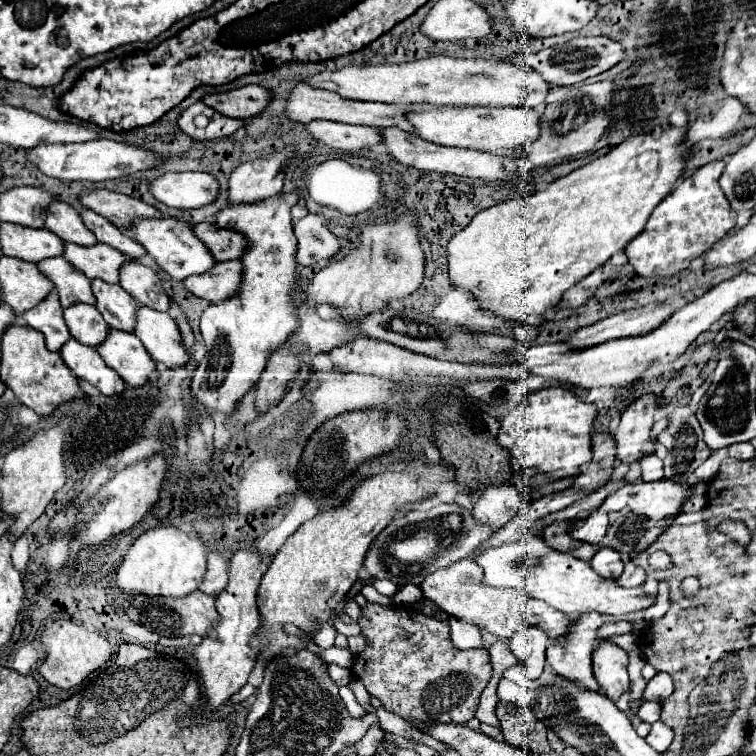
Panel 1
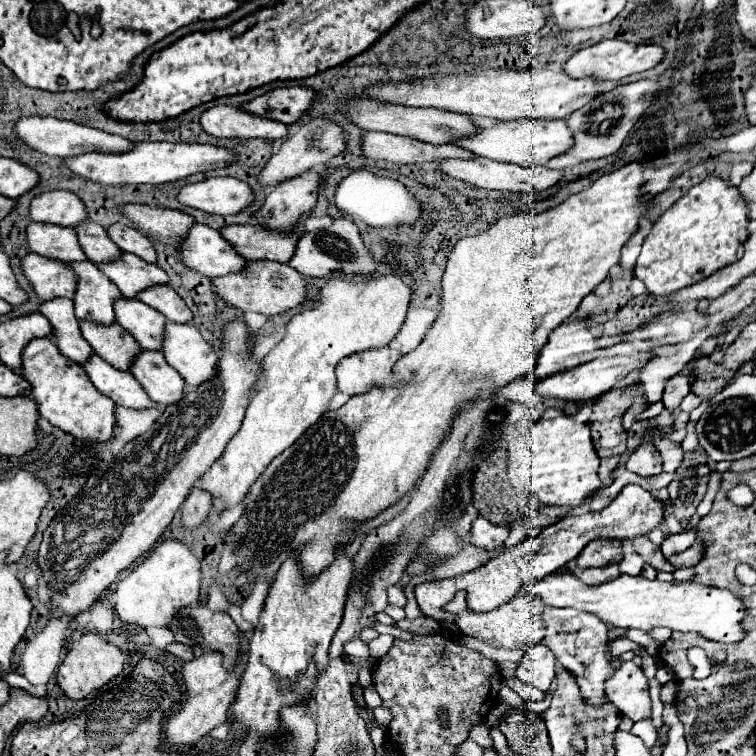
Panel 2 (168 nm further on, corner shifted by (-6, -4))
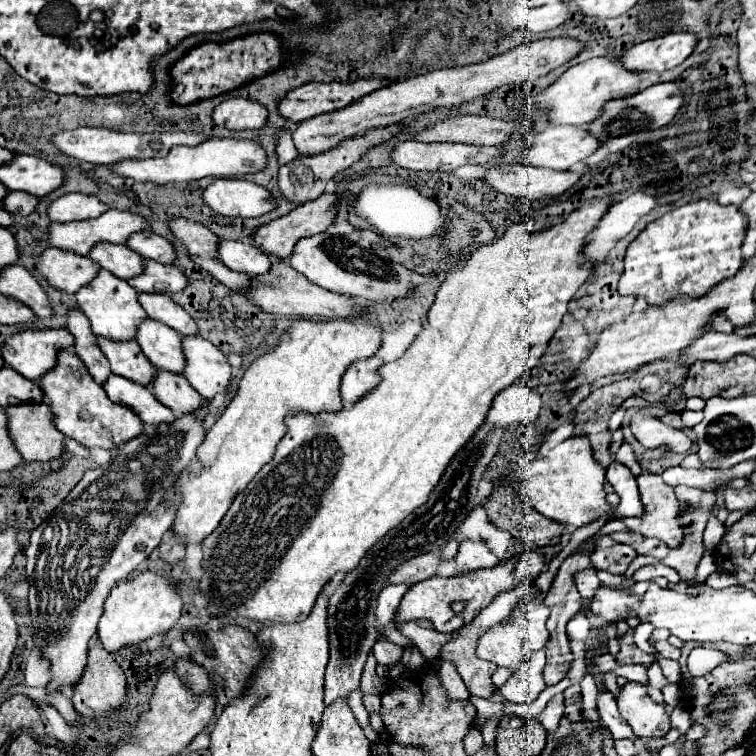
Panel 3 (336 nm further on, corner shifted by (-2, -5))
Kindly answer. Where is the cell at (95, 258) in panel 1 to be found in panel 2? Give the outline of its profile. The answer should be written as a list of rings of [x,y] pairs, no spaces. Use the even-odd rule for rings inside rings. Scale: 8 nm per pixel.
[[[127,252],[115,262],[97,266],[119,286],[125,298],[135,298],[147,286],[169,284],[169,276],[157,264],[149,264],[139,256]]]

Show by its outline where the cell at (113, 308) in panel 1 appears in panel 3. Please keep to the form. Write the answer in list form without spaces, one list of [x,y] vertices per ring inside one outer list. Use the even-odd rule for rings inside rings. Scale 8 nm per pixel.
[[[145,317],[143,325],[137,327],[135,341],[157,369],[167,369],[173,373],[183,371],[181,335],[175,333],[171,327]]]

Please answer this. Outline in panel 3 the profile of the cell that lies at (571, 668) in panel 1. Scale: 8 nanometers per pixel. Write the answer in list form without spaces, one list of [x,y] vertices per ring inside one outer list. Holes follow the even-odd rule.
[[[557,693],[545,707],[545,711],[537,717],[537,721],[547,729],[547,733],[555,733],[559,721],[563,717],[563,693]]]

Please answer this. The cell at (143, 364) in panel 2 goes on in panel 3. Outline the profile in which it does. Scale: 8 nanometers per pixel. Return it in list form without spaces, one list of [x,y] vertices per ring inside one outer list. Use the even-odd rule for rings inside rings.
[[[155,369],[151,389],[159,403],[169,407],[177,417],[183,413],[193,413],[203,403],[203,397],[191,389],[189,381],[183,375],[165,369]]]

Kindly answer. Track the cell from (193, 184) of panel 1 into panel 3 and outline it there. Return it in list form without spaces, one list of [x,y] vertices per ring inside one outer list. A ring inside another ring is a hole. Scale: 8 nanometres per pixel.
[[[215,179],[203,191],[203,201],[225,217],[259,217],[275,207],[267,189],[245,179]]]

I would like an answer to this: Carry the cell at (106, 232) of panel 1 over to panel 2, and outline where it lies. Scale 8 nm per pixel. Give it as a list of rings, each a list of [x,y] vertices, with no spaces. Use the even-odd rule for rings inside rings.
[[[113,224],[111,228],[107,228],[107,234],[123,252],[137,254],[145,262],[155,262],[157,260],[157,252],[155,252],[151,240],[147,236],[143,236],[143,232],[139,232],[137,228],[115,226]]]

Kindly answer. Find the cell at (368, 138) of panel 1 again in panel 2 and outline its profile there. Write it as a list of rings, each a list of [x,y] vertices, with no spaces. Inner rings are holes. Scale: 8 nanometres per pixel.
[[[365,132],[363,154],[373,160],[387,160],[393,164],[417,164],[417,162],[439,162],[445,158],[469,160],[475,154],[459,148],[455,144],[433,146],[405,136],[395,136],[387,132]]]

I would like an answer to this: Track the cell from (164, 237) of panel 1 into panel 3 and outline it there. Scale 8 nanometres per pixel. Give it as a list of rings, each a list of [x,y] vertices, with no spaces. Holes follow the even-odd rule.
[[[221,239],[217,245],[217,259],[229,269],[247,275],[261,275],[271,267],[269,257],[263,255],[261,249],[243,241]]]

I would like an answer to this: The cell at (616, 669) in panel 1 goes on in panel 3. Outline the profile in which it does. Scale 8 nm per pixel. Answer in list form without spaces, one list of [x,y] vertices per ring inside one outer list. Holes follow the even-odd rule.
[[[625,683],[617,695],[617,707],[637,737],[663,737],[669,731],[669,713],[653,703],[643,683]]]

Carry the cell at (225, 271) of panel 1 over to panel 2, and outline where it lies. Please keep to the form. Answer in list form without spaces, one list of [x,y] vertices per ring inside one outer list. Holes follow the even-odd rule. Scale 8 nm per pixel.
[[[257,260],[249,262],[245,270],[237,274],[227,274],[221,278],[213,278],[215,292],[235,308],[243,312],[259,312],[265,316],[275,316],[285,310],[291,310],[307,300],[307,284],[305,278],[293,270],[289,264],[271,262],[271,260]]]

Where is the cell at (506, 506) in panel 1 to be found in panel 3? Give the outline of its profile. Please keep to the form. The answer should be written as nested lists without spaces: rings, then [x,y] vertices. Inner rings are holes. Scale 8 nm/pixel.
[[[465,539],[459,545],[459,553],[455,557],[457,573],[467,573],[475,569],[487,569],[495,567],[499,563],[499,557],[495,557],[485,541],[469,541]]]

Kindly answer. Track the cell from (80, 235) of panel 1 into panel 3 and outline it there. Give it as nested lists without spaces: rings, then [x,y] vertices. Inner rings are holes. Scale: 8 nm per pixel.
[[[99,243],[89,251],[91,261],[99,263],[103,269],[111,271],[119,279],[135,277],[135,273],[141,273],[143,269],[143,257],[131,251],[125,245],[117,243]]]

